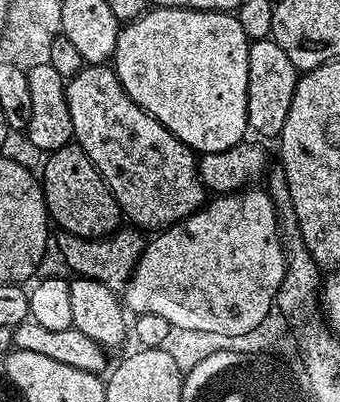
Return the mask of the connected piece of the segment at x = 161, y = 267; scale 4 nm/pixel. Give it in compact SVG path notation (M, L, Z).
M245 187L234 193L221 193L213 196L197 213L191 213L185 221L177 221L175 225L167 226L167 228L157 232L153 237L156 238L153 241L151 238L145 244L142 255L132 272L132 277L122 290L122 300L129 314L149 313L150 315L162 315L162 319L166 319L166 323L170 323L174 328L214 331L215 334L223 335L246 335L248 331L260 329L264 325L262 323L267 319L268 312L273 312L276 304L276 296L282 285L284 272L287 271L287 259L284 255L283 243L280 241L274 203L263 188Z

